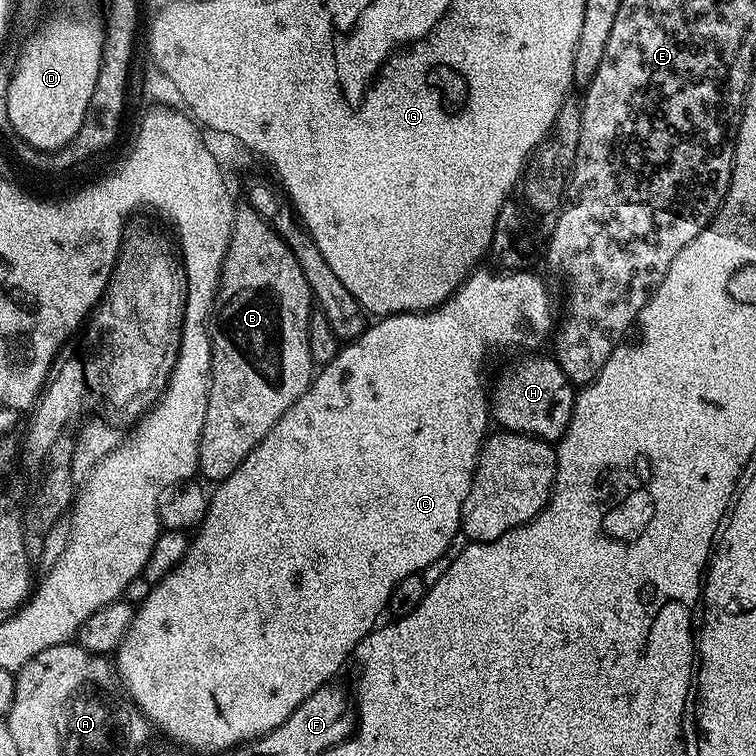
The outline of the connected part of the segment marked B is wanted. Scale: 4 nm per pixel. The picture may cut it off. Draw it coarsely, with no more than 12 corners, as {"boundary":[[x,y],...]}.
{"boundary":[[240,206],[210,313],[199,475],[230,478],[314,379],[298,258]]}

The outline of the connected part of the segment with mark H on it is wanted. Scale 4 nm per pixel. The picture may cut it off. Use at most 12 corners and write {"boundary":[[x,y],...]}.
{"boundary":[[528,354],[490,388],[505,432],[558,442],[577,389],[551,355]]}

